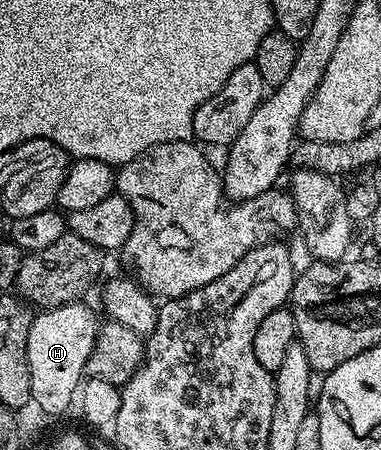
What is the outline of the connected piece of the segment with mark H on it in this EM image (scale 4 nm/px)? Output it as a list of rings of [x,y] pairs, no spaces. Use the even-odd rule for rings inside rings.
[[[74,303],[38,312],[27,335],[27,367],[31,375],[31,399],[45,413],[65,413],[71,397],[86,376],[87,359],[95,347],[99,320],[85,303]]]

